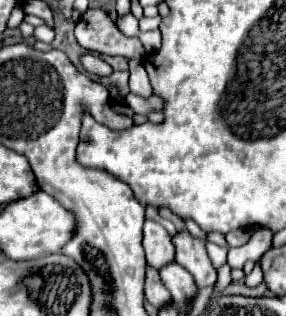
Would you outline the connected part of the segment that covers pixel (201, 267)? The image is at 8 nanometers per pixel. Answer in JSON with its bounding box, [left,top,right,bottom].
[172,231,216,289]

